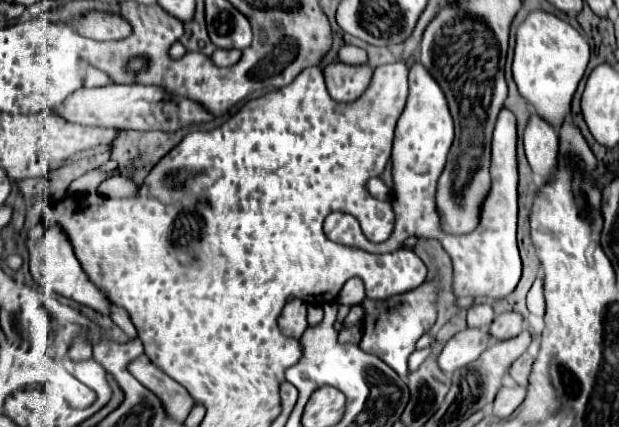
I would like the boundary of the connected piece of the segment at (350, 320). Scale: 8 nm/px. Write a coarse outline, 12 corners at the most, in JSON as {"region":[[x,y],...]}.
{"region":[[359,305],[351,307],[345,325],[353,327],[363,323],[365,309]]}

